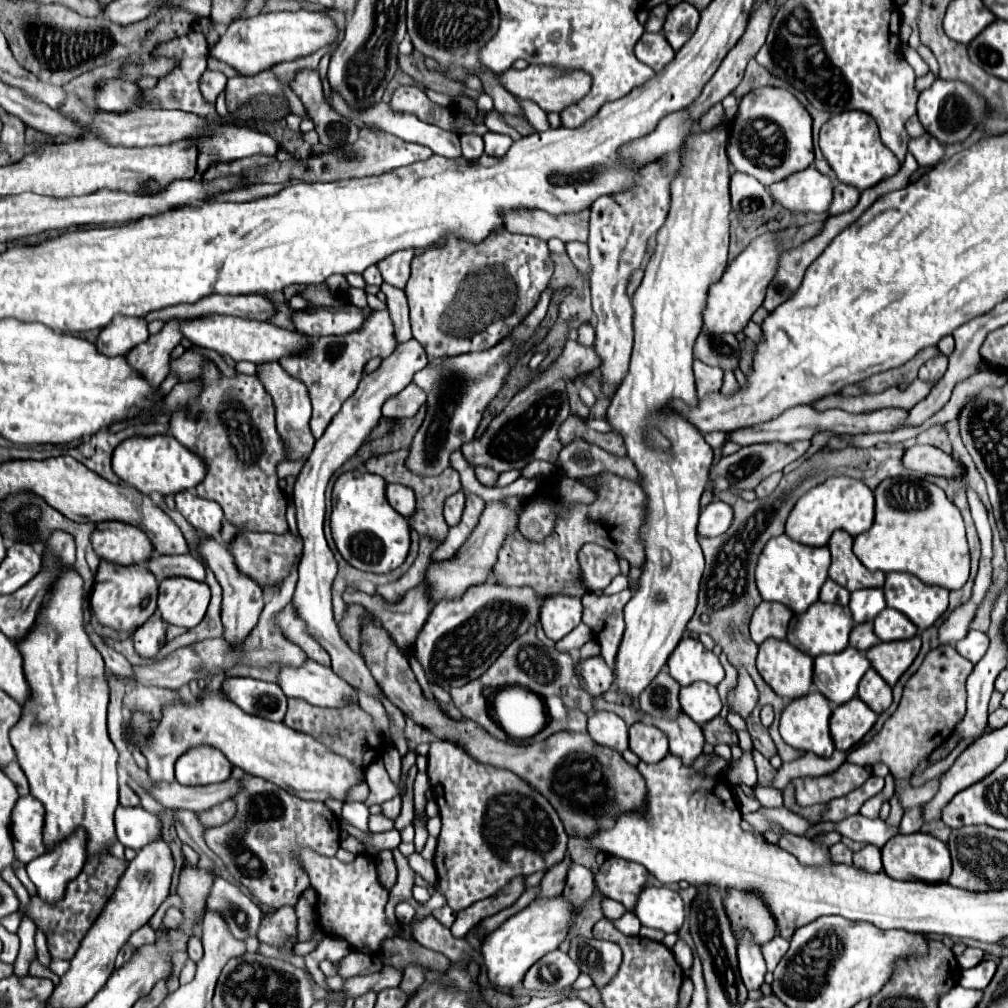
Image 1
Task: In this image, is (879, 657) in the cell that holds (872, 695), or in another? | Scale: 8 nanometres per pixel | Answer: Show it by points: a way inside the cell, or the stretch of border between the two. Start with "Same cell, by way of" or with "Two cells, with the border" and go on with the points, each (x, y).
Two cells, with the border (871, 667), (892, 687)

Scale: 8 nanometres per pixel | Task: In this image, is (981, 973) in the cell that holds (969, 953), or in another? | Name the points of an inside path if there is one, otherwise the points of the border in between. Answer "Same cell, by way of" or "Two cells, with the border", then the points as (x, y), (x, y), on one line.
Two cells, with the border (961, 970), (973, 968), (974, 966), (976, 966), (976, 964), (979, 964), (980, 962), (982, 962), (984, 958), (986, 958)

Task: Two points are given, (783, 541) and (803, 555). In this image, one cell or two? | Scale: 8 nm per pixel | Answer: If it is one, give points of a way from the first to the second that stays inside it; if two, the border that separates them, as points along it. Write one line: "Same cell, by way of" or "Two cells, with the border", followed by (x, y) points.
Same cell, by way of (804, 554)

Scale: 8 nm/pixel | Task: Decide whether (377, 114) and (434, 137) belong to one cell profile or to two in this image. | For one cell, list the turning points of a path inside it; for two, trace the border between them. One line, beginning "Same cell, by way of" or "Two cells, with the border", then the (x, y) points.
Same cell, by way of (404, 129)

